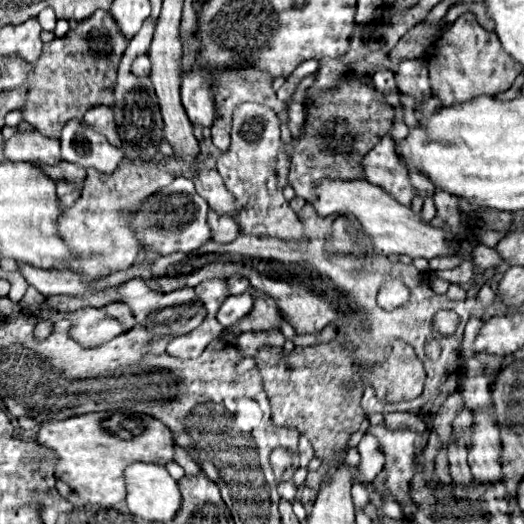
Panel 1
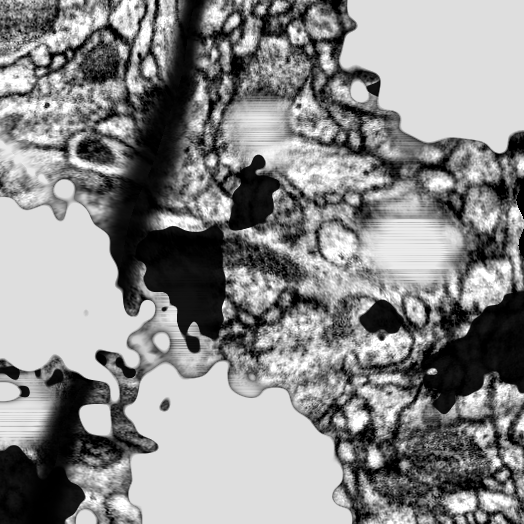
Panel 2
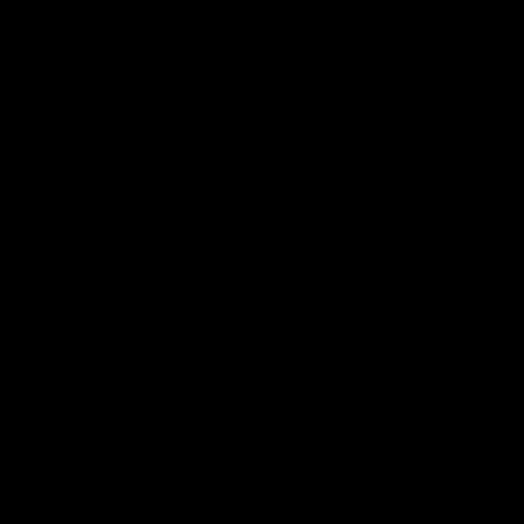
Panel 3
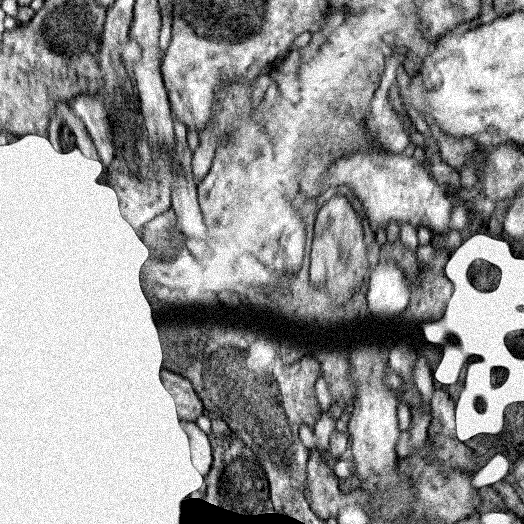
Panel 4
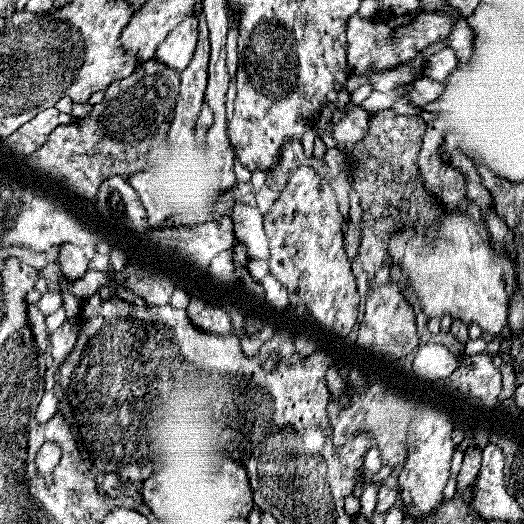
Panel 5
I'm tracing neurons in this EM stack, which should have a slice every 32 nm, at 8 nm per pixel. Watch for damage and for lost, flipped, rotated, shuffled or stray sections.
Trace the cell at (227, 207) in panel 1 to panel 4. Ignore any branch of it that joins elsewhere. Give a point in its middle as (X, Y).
(184, 193)

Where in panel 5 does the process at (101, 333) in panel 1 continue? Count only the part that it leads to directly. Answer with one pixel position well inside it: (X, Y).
(201, 312)

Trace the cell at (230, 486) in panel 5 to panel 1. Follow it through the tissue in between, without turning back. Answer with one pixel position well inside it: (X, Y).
(97, 441)

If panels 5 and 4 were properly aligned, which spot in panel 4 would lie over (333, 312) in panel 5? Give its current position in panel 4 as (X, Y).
(282, 254)

